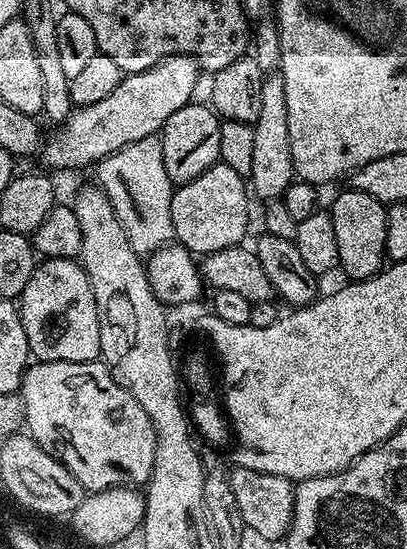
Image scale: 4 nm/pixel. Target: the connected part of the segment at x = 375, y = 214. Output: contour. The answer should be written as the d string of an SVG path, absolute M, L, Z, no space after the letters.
M344 188L331 202L329 213L333 220L333 232L337 236L339 266L351 280L371 278L385 266L387 245L388 207L378 202L369 192Z

